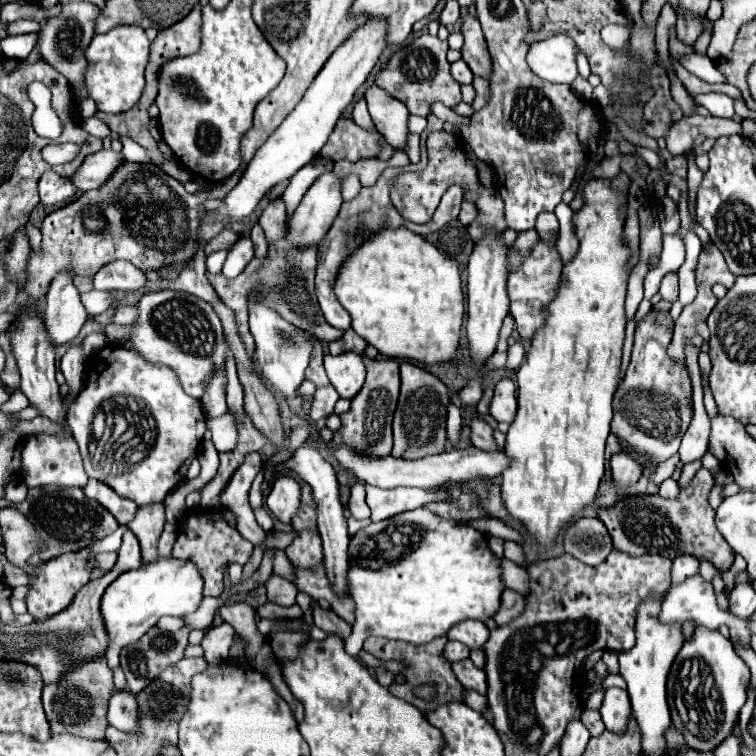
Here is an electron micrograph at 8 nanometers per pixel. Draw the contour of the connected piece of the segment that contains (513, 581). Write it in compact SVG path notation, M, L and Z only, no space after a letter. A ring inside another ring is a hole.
M506 558L502 560L502 580L508 588L512 588L520 594L528 594L528 572L522 566L518 566Z

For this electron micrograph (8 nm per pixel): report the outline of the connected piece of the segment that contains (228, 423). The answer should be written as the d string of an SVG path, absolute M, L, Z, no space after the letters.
M224 414L220 418L212 418L208 420L208 428L214 432L214 446L220 450L220 452L226 452L226 450L234 450L236 446L236 424L234 424L234 418L232 414Z

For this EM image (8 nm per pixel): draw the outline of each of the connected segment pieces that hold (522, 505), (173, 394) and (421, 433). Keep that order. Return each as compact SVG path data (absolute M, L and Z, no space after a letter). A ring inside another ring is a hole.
M592 178L584 184L582 188L582 198L584 198L584 206L574 212L572 224L574 224L574 236L578 238L578 250L574 254L574 258L570 262L564 264L562 268L562 276L556 288L556 296L552 298L552 302L546 304L544 312L544 326L542 330L536 330L536 334L532 336L530 342L530 350L526 352L526 360L524 364L518 368L516 372L516 384L518 384L518 414L514 418L514 422L510 424L510 430L506 434L506 446L504 450L510 456L510 466L504 470L502 474L502 500L506 510L518 518L520 522L524 522L524 526L538 538L540 544L548 546L558 532L562 532L570 522L574 522L580 516L580 510L590 504L598 492L598 484L604 476L604 444L606 438L610 434L610 420L612 420L612 394L616 392L618 380L620 380L620 364L622 364L622 346L624 346L624 330L626 330L626 310L624 310L624 298L626 298L626 284L628 284L628 276L630 276L630 258L632 258L632 250L626 244L624 238L624 210L626 210L626 194L614 190L610 178Z
M108 344L108 346L104 346L100 352L92 354L92 356L88 358L88 364L86 364L86 382L84 382L82 392L76 396L76 402L72 402L72 406L70 406L70 410L68 410L68 420L66 420L66 424L70 426L70 432L72 432L74 440L76 440L78 446L80 446L80 454L82 454L82 460L84 460L84 470L86 470L86 474L88 474L90 478L96 478L96 480L112 486L120 496L130 498L130 500L138 502L140 506L146 506L146 504L154 504L154 502L164 502L164 498L180 484L180 480L184 480L186 470L188 470L192 458L198 454L198 446L200 446L202 436L204 436L204 430L206 430L206 416L204 416L202 404L200 404L198 400L190 398L188 394L184 394L184 390L182 390L182 386L180 386L180 380L176 378L174 370L168 370L168 366L156 366L156 364L152 364L152 362L144 362L144 358L140 358L140 354L136 354L132 348L124 348L124 346L120 346L120 344ZM110 404L116 406L116 410L118 410L118 404L122 404L122 416L128 418L128 420L132 420L132 432L134 432L134 436L132 436L128 442L124 442L124 444L120 444L118 440L110 440L110 438L112 438L112 436L110 436L110 434L112 434L112 420L110 420L108 414L110 414L114 408L110 408L108 412L104 410L104 406L110 406ZM100 410L108 416L108 424L106 424L102 436L96 436L96 434L94 434L92 420L94 420L94 416L96 416Z
M400 364L402 388L400 400L394 414L394 458L424 458L430 454L440 454L446 448L446 408L448 408L448 388L430 372L410 364Z

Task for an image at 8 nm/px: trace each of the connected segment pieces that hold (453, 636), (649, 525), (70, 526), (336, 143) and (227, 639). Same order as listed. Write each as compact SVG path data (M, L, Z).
M466 620L456 624L450 632L448 632L448 640L458 640L462 644L466 644L470 650L478 650L486 644L490 632L486 628L484 622L476 622L476 620Z
M700 468L674 500L666 500L660 494L620 496L616 504L608 508L598 508L598 518L608 526L614 548L620 552L628 552L632 556L664 554L668 558L690 554L696 558L704 558L712 562L718 570L726 572L734 562L734 552L716 530L716 512L708 504L708 494L712 486L712 474L706 468Z
M58 486L30 488L28 498L16 504L16 508L22 514L26 514L26 518L32 522L32 526L36 528L38 536L44 542L44 550L38 552L40 562L90 546L94 540L100 540L118 528L118 520L112 514L108 514L108 510L104 510L100 504L88 500L80 488L58 488Z
M342 116L340 122L336 122L336 130L332 130L328 142L324 144L324 150L320 150L320 156L332 162L356 162L362 156L372 158L380 152L382 140L382 134L360 128L352 118Z
M228 622L208 628L202 640L202 648L206 652L204 658L208 664L220 664L228 660L228 648L232 644L232 636L234 636L234 628Z

